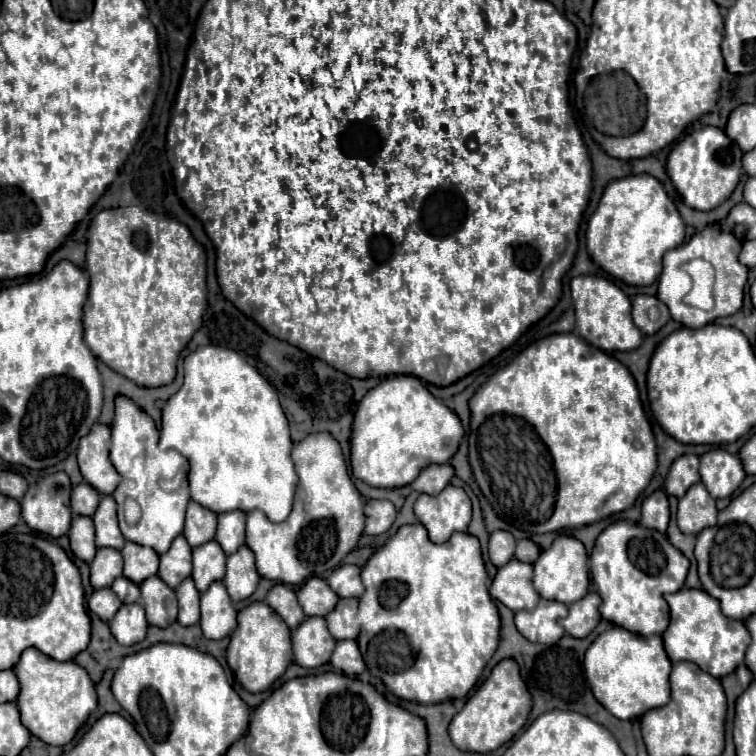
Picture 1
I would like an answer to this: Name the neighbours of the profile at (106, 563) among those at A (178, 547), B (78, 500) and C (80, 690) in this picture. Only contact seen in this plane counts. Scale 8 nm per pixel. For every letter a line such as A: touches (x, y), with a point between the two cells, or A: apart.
A: apart
B: apart
C: apart

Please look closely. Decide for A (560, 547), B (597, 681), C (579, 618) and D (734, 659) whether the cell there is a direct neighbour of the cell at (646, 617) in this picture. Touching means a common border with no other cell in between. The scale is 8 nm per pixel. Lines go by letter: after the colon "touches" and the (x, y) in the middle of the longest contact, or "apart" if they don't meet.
A: touches (589, 571)
B: touches (636, 632)
C: touches (600, 603)
D: touches (669, 607)

